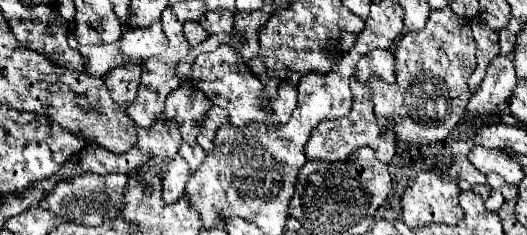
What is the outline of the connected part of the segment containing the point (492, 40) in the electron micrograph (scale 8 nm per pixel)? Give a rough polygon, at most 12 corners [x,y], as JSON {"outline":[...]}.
{"outline":[[478,26],[476,70],[468,78],[474,92],[482,84],[488,62],[500,54],[498,32]]}

